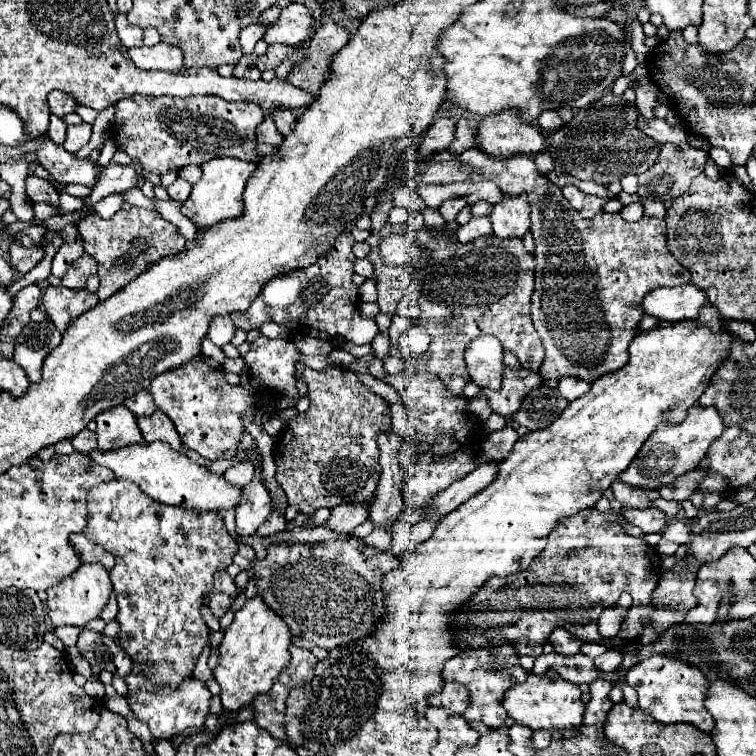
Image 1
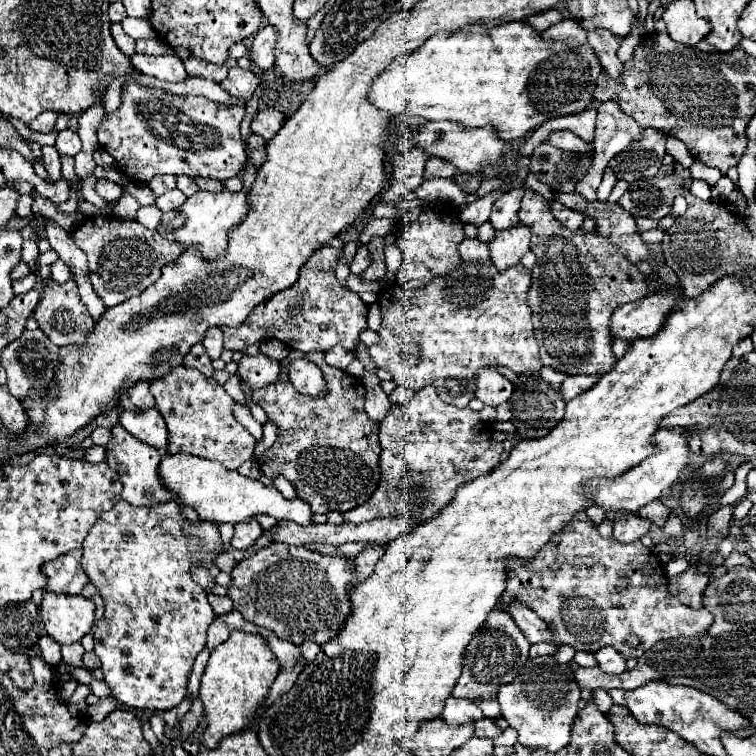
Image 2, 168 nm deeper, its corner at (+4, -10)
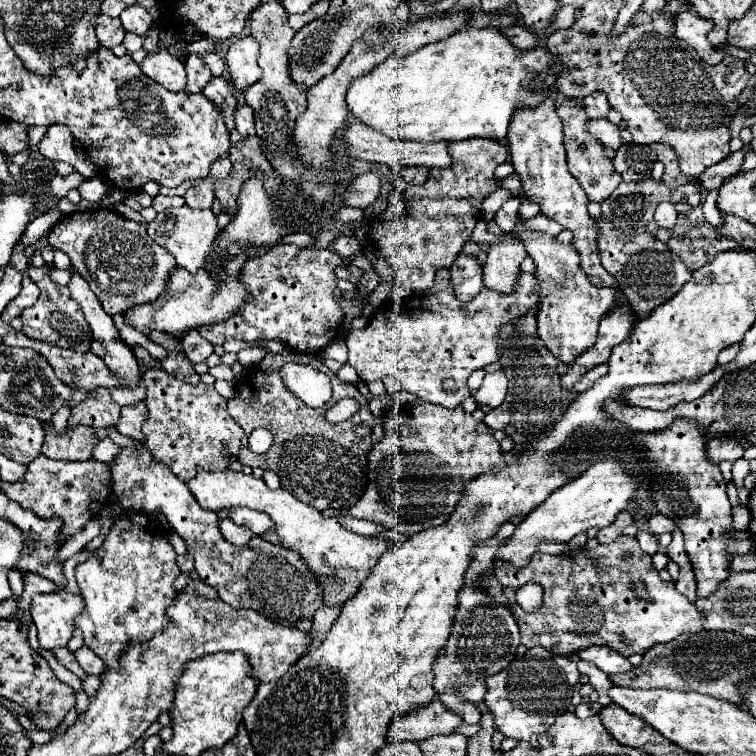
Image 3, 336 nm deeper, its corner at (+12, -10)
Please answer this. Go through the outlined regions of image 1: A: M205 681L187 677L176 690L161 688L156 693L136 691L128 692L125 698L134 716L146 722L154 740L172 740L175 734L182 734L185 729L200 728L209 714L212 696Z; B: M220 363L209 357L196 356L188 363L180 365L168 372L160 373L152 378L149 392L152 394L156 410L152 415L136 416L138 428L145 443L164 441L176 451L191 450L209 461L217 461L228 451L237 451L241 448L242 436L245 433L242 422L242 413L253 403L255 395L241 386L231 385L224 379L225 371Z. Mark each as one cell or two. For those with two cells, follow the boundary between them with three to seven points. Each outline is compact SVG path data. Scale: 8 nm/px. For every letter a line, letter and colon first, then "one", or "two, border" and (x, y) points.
A: one
B: two, border (157, 409), (159, 408), (173, 424), (179, 437), (180, 445), (184, 450)

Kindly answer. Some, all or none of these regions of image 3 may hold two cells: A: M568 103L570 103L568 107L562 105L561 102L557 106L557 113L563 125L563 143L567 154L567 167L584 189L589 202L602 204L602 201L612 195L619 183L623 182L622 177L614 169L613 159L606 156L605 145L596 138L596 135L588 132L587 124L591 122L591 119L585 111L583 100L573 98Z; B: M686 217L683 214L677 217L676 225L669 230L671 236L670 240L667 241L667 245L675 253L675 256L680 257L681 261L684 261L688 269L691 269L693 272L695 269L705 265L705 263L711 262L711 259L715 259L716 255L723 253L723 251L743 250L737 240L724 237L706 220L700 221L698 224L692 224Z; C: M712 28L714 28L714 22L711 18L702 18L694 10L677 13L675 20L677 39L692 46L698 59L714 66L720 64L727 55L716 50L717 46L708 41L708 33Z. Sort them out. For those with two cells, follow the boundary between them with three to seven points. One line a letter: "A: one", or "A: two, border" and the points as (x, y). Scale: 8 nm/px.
A: one
B: one
C: one

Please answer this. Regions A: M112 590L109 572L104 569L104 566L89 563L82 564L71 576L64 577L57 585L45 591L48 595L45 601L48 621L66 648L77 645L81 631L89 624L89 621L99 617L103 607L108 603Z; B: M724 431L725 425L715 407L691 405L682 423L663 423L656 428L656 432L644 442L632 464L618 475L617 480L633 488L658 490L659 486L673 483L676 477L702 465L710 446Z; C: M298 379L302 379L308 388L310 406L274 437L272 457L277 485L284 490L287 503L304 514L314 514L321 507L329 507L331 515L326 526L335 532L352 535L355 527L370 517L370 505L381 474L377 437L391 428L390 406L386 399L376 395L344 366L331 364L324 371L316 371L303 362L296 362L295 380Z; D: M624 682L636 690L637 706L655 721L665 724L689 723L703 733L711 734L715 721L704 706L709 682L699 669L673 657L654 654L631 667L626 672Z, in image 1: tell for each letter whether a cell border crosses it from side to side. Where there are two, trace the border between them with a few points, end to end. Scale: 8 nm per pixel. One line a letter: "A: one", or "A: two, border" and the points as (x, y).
A: two, border (52, 628), (68, 624), (82, 628)
B: one
C: two, border (372, 499), (370, 498), (363, 502), (346, 502), (330, 509)
D: one

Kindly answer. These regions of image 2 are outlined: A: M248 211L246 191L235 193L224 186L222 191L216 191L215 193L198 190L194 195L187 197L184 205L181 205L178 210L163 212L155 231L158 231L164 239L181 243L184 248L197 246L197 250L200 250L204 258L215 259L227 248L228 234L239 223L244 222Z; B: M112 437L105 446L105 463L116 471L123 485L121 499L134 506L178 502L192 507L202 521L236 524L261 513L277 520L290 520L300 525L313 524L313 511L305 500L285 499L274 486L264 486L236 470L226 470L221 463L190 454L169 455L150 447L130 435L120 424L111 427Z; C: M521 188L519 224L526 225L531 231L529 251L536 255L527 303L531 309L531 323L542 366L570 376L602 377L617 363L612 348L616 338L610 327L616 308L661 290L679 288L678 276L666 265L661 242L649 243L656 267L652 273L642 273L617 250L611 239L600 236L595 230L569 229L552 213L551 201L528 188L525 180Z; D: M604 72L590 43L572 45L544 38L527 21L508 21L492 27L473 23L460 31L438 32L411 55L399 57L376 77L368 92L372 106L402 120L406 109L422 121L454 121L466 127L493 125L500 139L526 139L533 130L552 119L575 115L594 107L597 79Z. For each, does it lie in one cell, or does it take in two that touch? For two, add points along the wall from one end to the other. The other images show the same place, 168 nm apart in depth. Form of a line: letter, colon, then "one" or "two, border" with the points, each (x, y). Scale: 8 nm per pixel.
A: one
B: two, border (161, 452), (157, 466), (157, 475), (175, 500)
C: one
D: one

